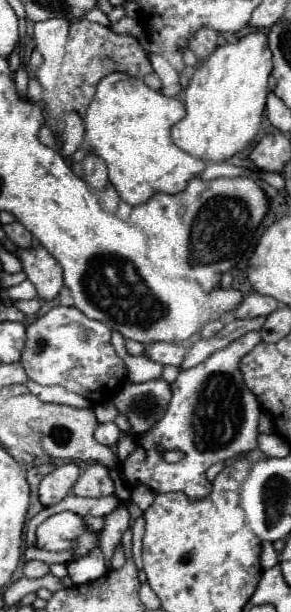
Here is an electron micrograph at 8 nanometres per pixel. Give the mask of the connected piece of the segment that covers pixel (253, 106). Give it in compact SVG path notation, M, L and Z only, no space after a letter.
M261 30L249 32L233 44L219 46L211 58L199 62L185 88L187 116L171 128L173 142L183 152L207 162L223 162L247 148L261 126L271 72L273 54L267 34Z

